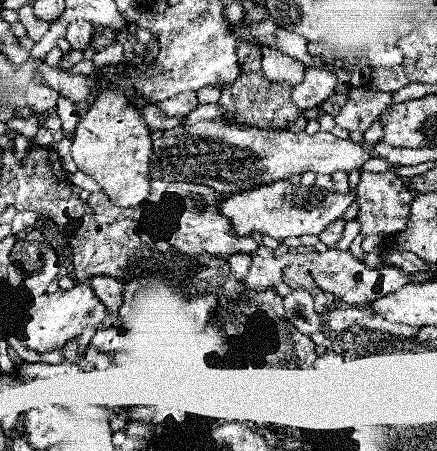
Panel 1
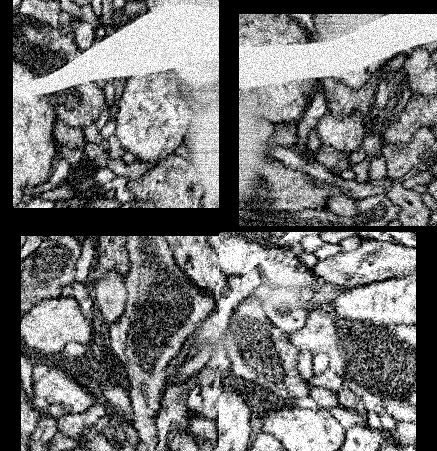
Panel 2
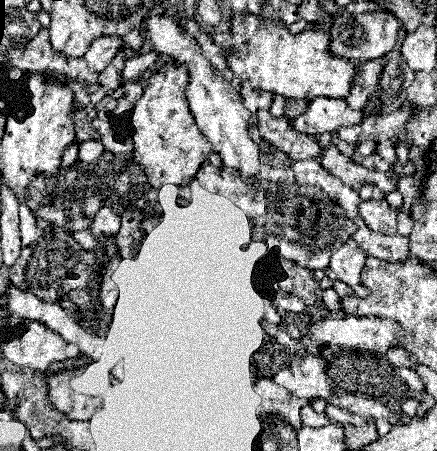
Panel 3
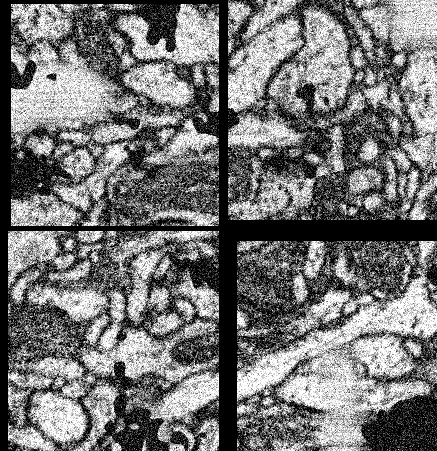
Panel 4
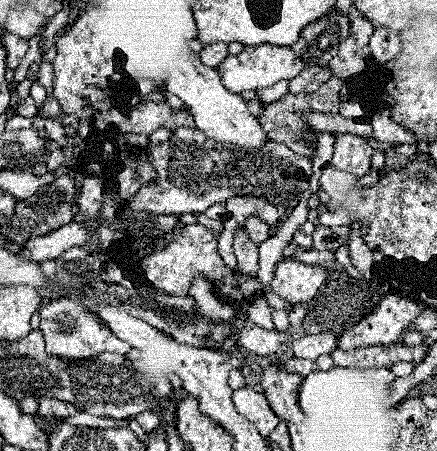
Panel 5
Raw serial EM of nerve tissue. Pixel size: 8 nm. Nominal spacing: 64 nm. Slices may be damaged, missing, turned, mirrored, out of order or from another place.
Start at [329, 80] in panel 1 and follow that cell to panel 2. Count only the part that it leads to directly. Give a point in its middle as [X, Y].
[347, 135]

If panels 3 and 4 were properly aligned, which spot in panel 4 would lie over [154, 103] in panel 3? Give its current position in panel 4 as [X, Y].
[333, 59]

